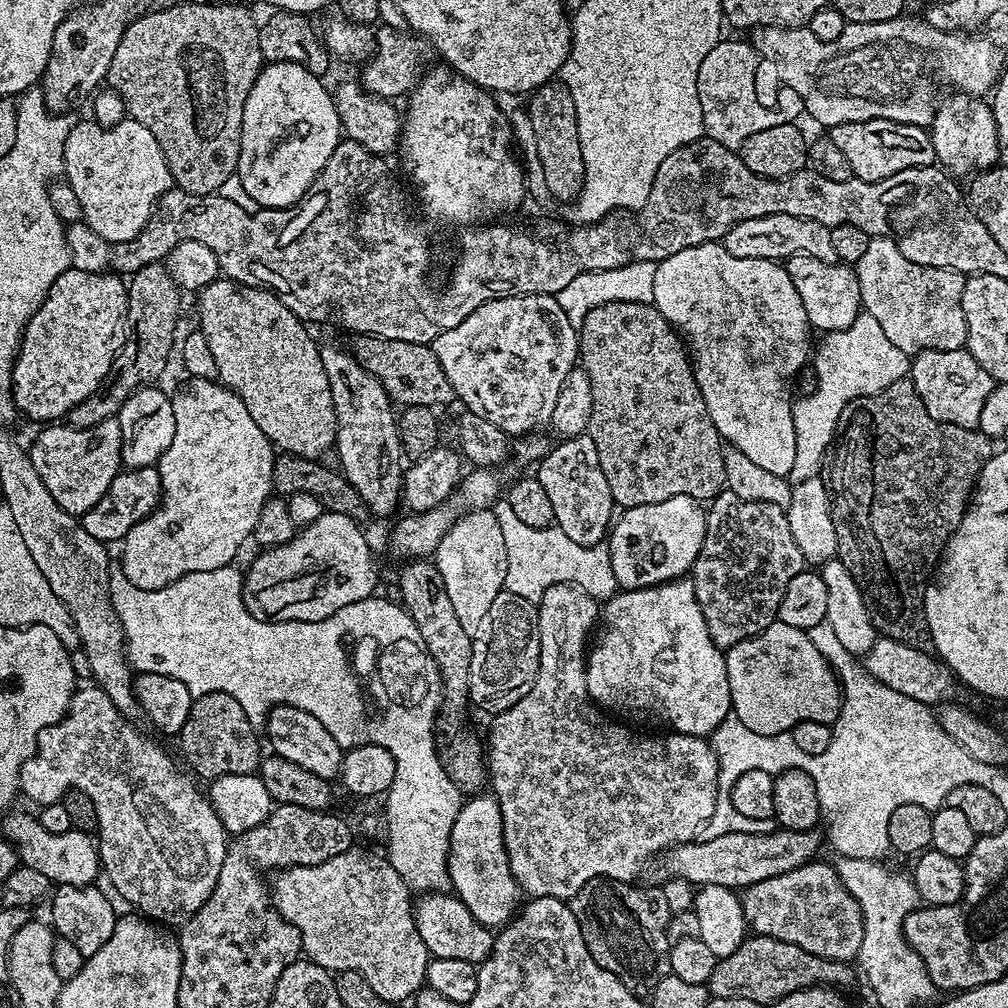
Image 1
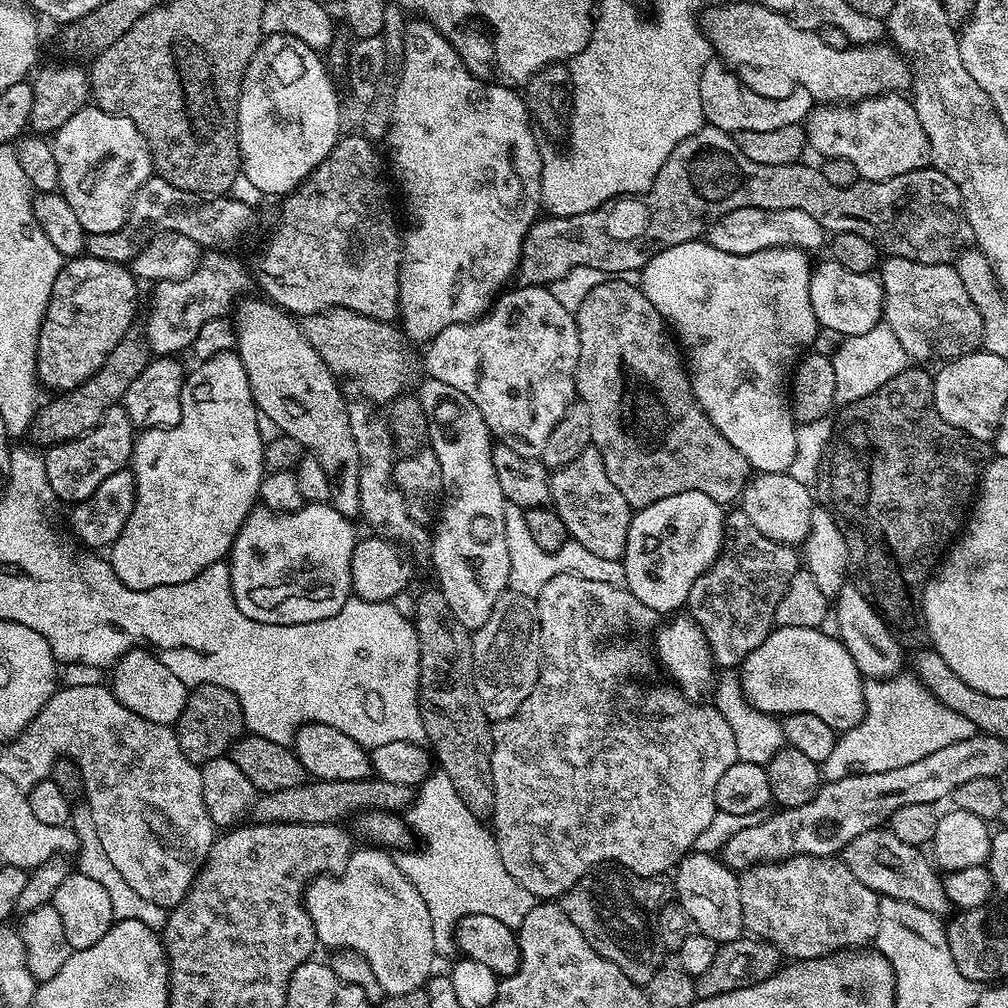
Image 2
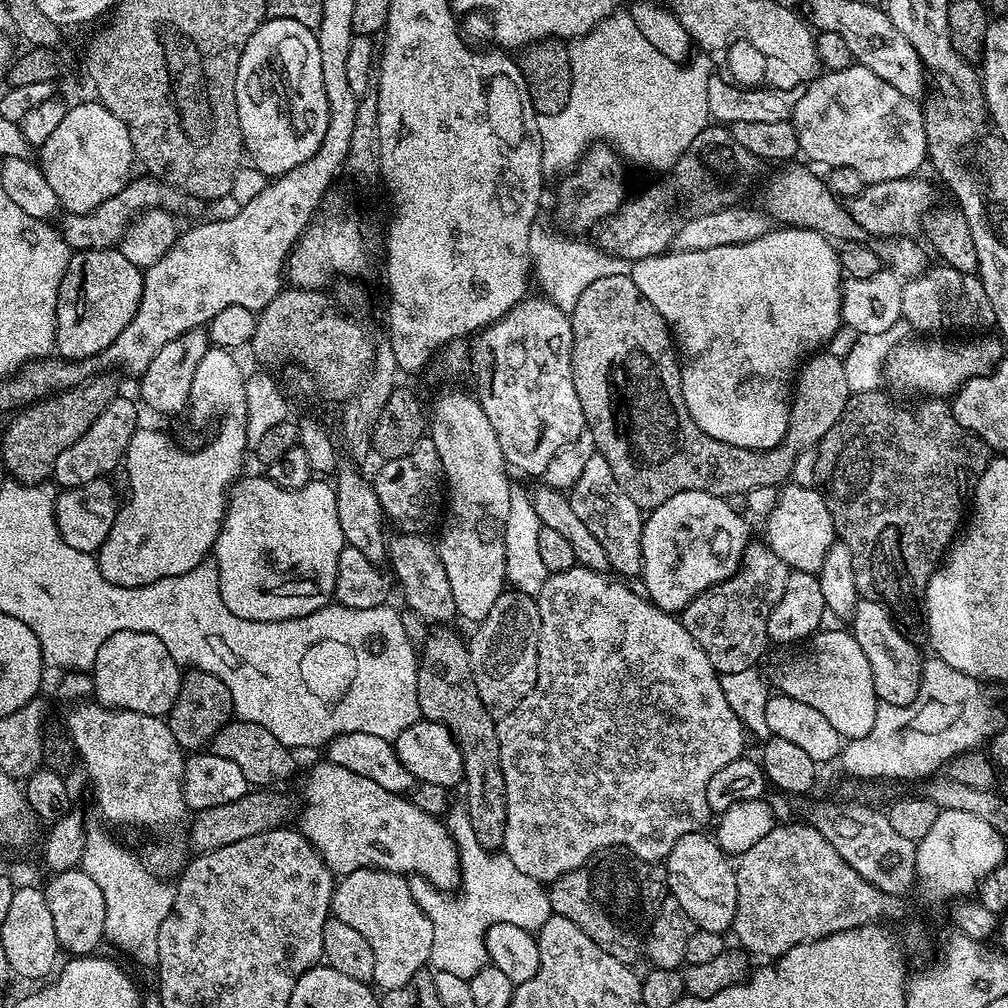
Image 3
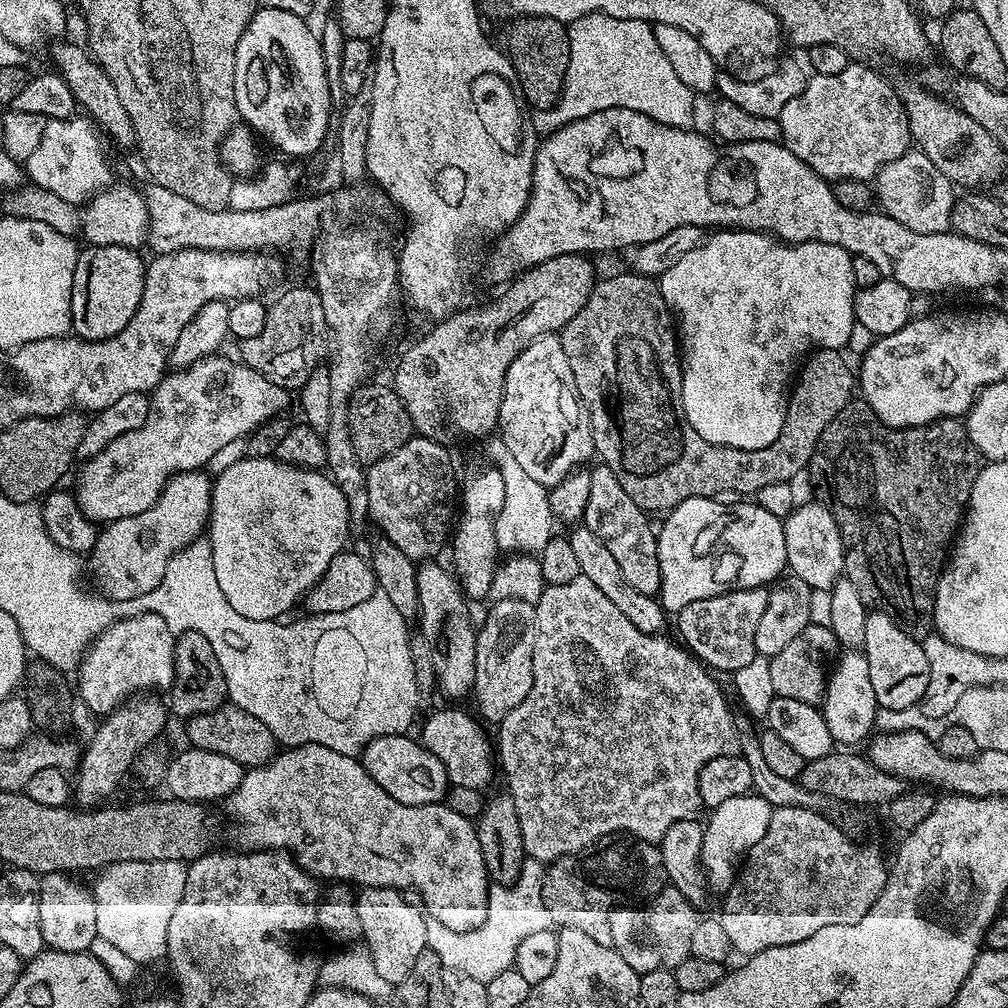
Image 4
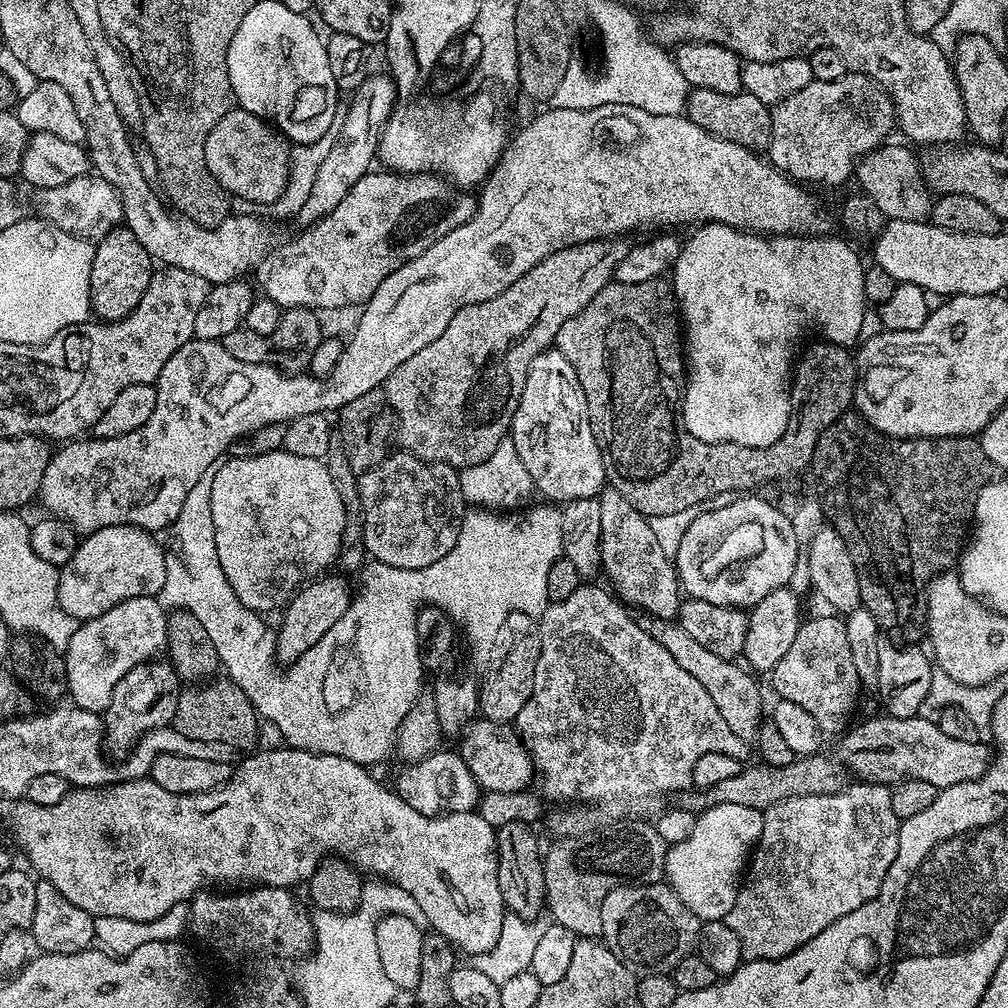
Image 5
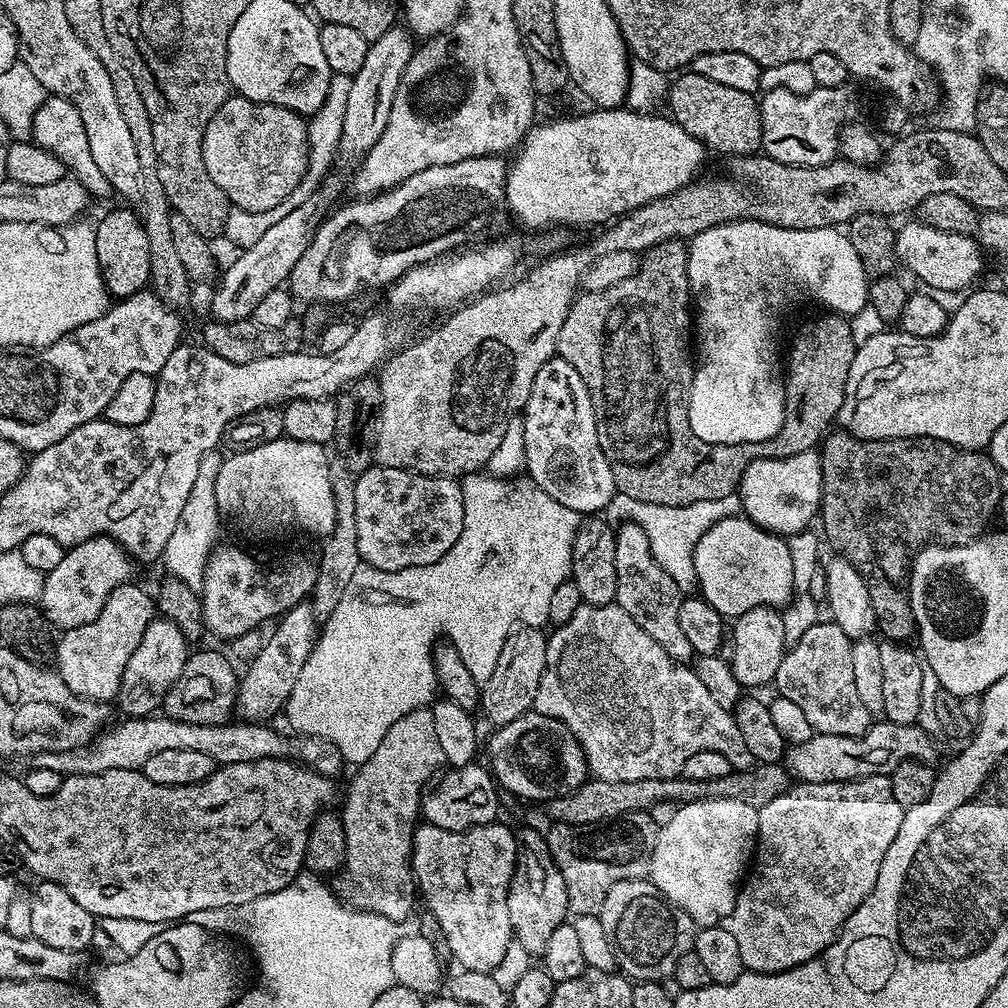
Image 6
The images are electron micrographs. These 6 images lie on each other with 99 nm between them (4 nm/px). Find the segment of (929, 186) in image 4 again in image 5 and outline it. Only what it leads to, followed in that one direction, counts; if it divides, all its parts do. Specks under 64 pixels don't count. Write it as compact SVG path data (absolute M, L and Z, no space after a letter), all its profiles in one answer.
M885 142L879 148L875 148L873 152L867 152L865 156L861 156L856 162L854 169L854 180L857 180L859 191L864 192L870 198L874 198L874 202L878 202L878 210L882 210L882 214L888 220L923 220L929 219L932 210L933 193L930 191L928 183L924 180L924 173L920 167L917 153L912 153L911 147L905 146L903 143L892 144L893 142Z

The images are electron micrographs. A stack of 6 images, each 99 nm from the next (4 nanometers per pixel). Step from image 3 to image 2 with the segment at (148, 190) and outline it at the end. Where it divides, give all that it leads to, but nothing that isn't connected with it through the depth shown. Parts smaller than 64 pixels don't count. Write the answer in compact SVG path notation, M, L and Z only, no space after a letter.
M152 175L142 187L134 194L132 205L128 207L128 220L121 228L115 228L113 232L106 234L91 234L86 240L87 255L94 258L102 258L106 262L118 262L131 265L134 259L144 247L156 237L157 234L173 232L174 234L186 234L194 243L204 250L228 250L232 243L247 230L252 224L253 205L243 204L233 200L228 194L205 194L203 192L191 192L182 190L170 182L166 182L158 175Z

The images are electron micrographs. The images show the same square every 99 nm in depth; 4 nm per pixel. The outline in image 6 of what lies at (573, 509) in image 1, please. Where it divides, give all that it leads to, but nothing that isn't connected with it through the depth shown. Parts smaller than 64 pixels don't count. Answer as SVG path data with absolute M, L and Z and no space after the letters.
M621 523L616 530L615 570L617 571L618 590L615 603L630 614L630 618L642 627L658 645L666 650L666 654L680 663L689 663L695 652L686 634L678 626L678 612L684 599L683 591L656 562L648 536L638 524Z

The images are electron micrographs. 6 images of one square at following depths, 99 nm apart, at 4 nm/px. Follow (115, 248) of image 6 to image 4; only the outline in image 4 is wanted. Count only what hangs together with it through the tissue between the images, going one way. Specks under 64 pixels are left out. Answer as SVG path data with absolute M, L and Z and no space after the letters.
M93 244L85 249L77 255L72 275L71 331L81 340L109 340L134 318L134 310L142 302L146 260L137 249L126 246Z

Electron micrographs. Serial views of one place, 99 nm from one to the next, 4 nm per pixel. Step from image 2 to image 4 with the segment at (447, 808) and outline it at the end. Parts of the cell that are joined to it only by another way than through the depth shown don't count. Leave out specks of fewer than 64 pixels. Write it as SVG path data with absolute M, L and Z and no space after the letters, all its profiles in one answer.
M525 859L511 885L493 883L488 889L488 917L480 928L459 932L450 930L450 926L442 926L442 922L429 919L427 948L438 954L444 968L462 970L462 974L470 974L470 978L485 982L502 974L502 970L513 967L522 938L530 938L530 934L538 934L538 930L553 927L550 914L542 902L544 870L545 865L541 861Z

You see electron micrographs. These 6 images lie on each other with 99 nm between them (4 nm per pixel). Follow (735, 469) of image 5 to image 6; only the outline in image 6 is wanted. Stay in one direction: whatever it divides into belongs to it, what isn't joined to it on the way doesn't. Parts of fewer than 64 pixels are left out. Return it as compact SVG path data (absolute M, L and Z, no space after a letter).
M679 239L667 240L661 244L655 244L643 253L638 264L638 271L630 278L610 286L606 290L597 292L584 292L573 300L570 310L566 314L566 322L562 322L562 330L558 334L556 350L559 356L586 382L588 393L592 399L592 409L596 411L596 429L598 430L598 442L606 454L606 458L612 464L612 473L616 479L616 487L622 495L629 495L631 499L641 502L656 503L660 506L686 506L688 503L704 502L706 499L723 498L740 487L740 480L744 477L746 466L755 460L762 458L778 458L785 460L788 456L811 452L829 435L830 429L836 424L836 416L844 401L846 390L846 378L850 374L850 362L854 362L854 354L858 345L852 340L851 326L845 317L839 314L820 314L813 324L808 324L796 336L796 345L792 348L792 357L786 360L786 379L784 381L784 421L778 430L778 434L772 440L762 442L713 442L698 438L694 430L690 430L690 418L688 417L688 391L692 385L692 373L694 371L694 312L690 305L693 303L692 293L688 291L688 250Z

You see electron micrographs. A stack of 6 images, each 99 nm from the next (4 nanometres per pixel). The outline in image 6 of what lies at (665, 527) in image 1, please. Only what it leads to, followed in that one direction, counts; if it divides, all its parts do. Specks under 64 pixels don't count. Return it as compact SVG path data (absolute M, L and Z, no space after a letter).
M743 514L710 526L702 534L693 560L699 595L722 617L735 618L755 608L779 609L794 596L787 539L759 528Z

